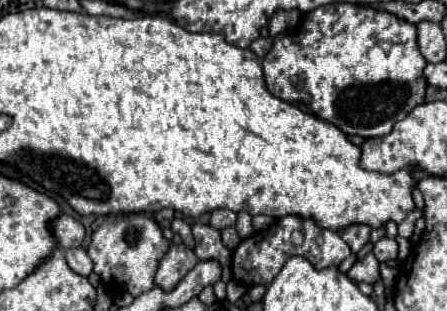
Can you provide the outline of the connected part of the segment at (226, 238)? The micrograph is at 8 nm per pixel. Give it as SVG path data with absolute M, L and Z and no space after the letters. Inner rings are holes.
M225 227L223 231L221 231L221 235L223 235L223 243L225 243L225 247L229 247L229 249L235 249L237 245L239 245L239 235L237 235L237 231L235 231L235 227Z

